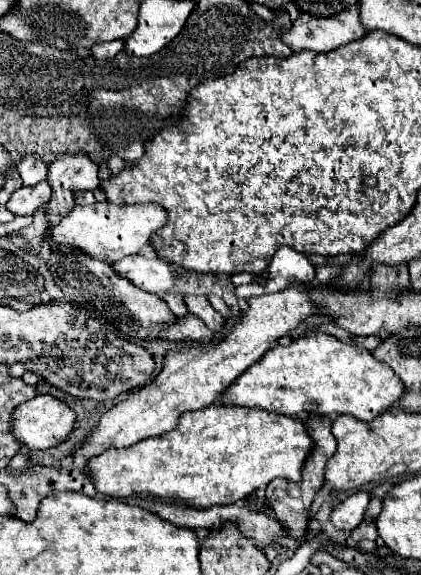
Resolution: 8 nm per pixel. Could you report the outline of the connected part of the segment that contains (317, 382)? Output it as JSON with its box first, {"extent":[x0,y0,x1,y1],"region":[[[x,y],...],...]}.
{"extent":[225,333,405,423],"region":[[[305,333],[287,347],[277,345],[269,349],[255,365],[235,379],[225,391],[225,401],[229,405],[259,407],[289,417],[337,413],[353,415],[369,423],[397,403],[403,393],[405,385],[395,371],[387,363],[377,361],[365,347],[343,343],[327,333]]]}

